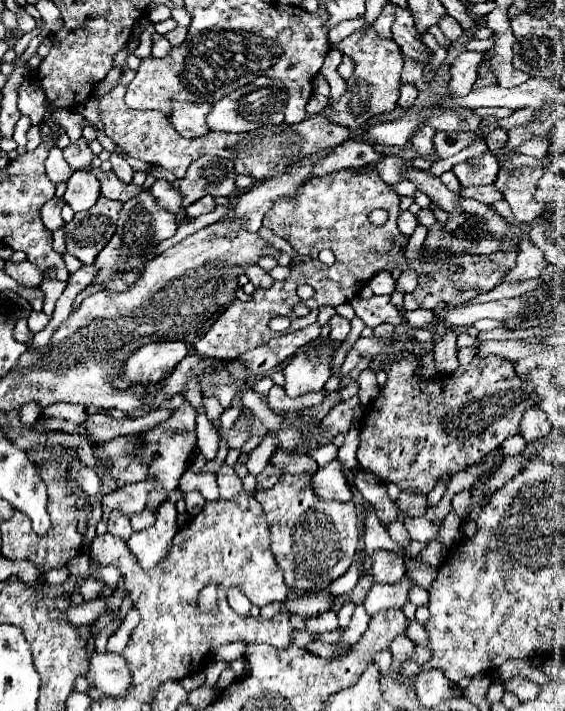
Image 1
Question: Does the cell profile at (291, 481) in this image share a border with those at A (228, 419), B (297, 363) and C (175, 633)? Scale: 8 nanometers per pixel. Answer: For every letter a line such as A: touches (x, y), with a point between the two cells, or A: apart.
A: apart
B: apart
C: touches (269, 542)

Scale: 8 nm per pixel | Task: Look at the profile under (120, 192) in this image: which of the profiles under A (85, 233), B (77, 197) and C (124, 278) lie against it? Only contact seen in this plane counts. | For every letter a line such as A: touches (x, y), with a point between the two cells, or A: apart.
A: touches (112, 199)
B: touches (96, 178)
C: touches (133, 196)

